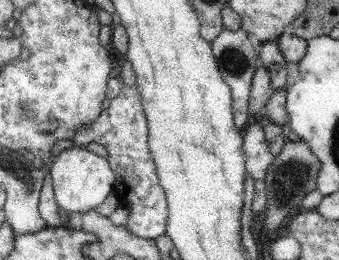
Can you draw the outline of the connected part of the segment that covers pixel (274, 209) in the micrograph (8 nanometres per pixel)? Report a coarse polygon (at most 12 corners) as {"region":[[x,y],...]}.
{"region":[[290,141],[266,176],[263,232],[318,188],[322,162],[307,142]]}

